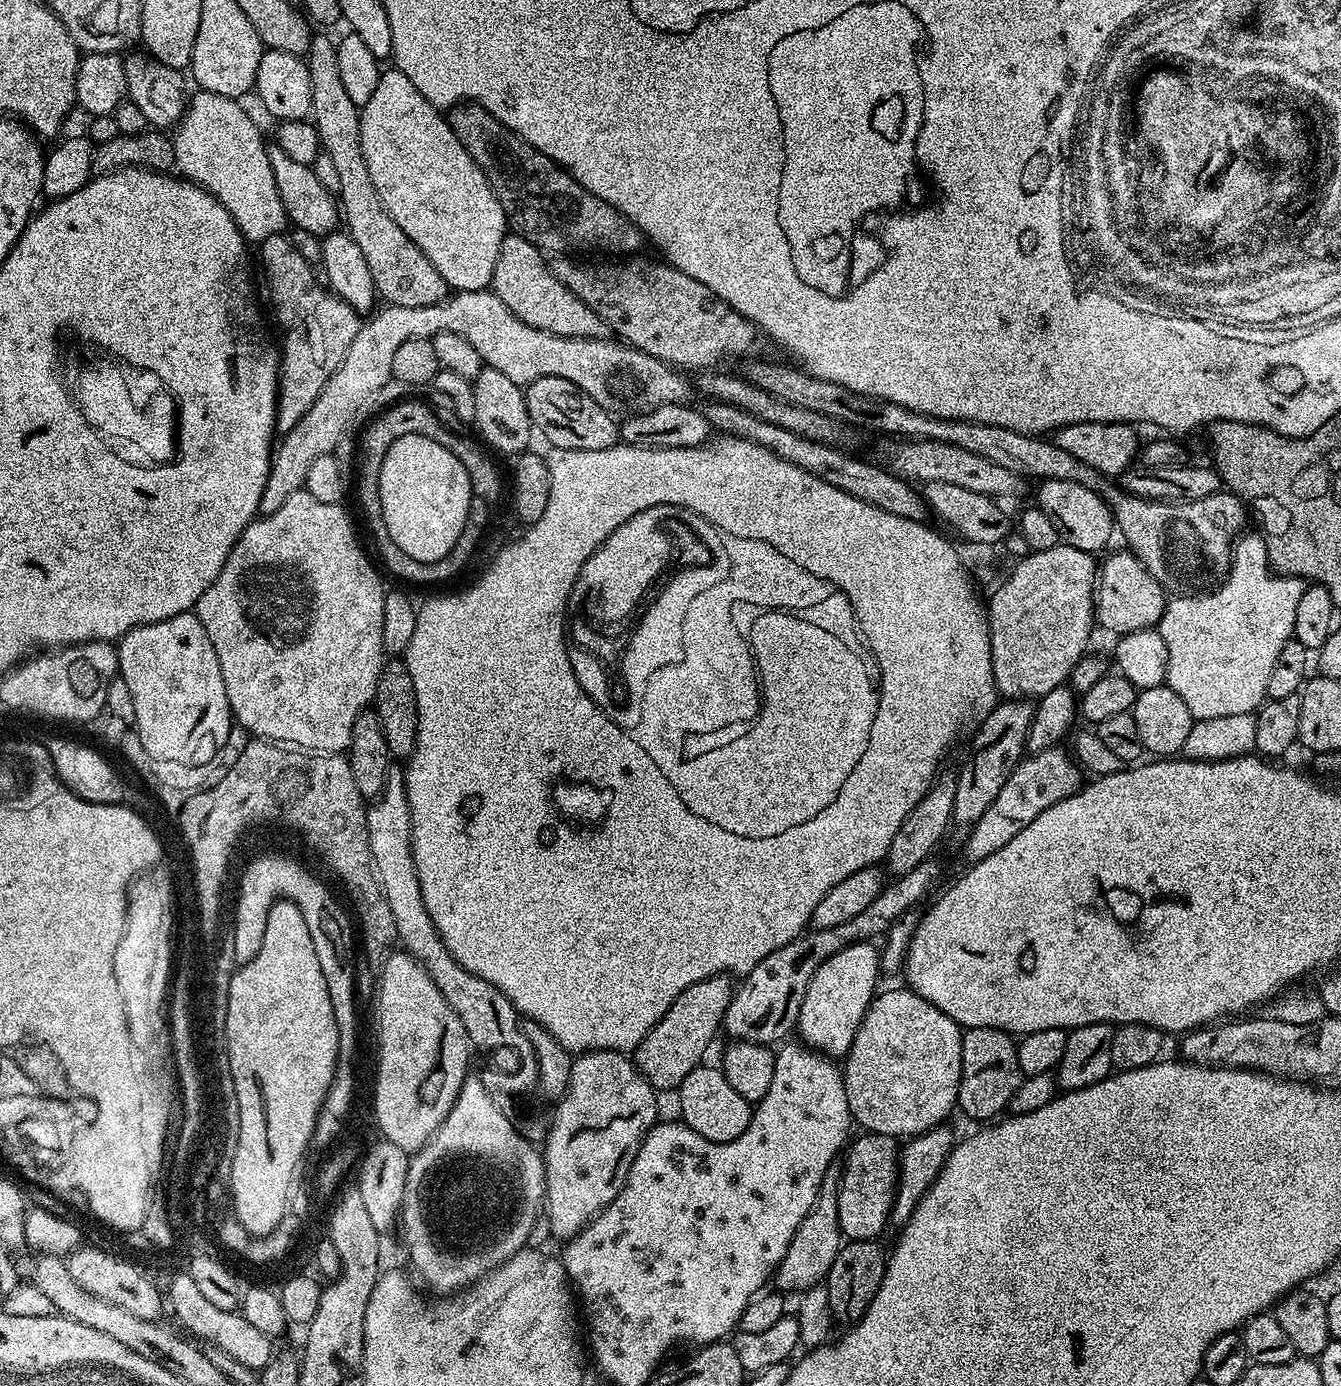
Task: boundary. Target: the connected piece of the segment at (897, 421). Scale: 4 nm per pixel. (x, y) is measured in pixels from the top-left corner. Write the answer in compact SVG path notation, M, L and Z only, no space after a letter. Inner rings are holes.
M745 359L742 375L754 386L758 386L763 392L768 392L777 400L785 400L787 404L802 406L802 410L814 410L814 414L829 416L832 420L839 420L849 426L861 424L868 432L889 432L892 438L907 438L910 440L933 440L934 442L946 442L950 446L962 446L962 450L970 450L970 454L979 454L982 458L990 458L990 462L1005 467L1006 470L1014 470L1014 474L1025 478L1033 476L1036 482L1046 480L1061 480L1062 482L1078 482L1090 490L1102 493L1112 509L1112 518L1115 527L1124 535L1127 551L1138 557L1142 566L1154 574L1154 578L1161 586L1172 594L1200 594L1213 586L1219 585L1228 574L1232 562L1233 545L1238 537L1245 531L1244 516L1246 509L1243 502L1237 496L1233 496L1227 490L1221 490L1210 494L1206 498L1197 500L1147 500L1131 496L1123 487L1106 483L1106 477L1098 470L1086 466L1086 462L1078 462L1071 454L1066 454L1048 438L1040 436L1027 436L1021 432L1006 430L1000 426L978 424L969 420L947 420L946 418L934 418L921 412L906 410L904 406L898 406L885 400L875 400L872 396L863 396L857 392L846 390L832 382L826 382L817 376L811 376L809 372L799 367L784 364L767 364L764 360Z

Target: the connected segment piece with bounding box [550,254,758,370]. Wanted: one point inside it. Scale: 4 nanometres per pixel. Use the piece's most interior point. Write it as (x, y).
(655, 308)

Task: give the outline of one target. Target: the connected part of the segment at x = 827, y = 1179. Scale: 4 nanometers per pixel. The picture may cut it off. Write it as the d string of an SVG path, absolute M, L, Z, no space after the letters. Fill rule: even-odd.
M836 1166L825 1170L822 1186L814 1198L814 1206L810 1206L806 1218L802 1218L798 1230L794 1230L794 1238L790 1242L782 1262L776 1265L774 1284L781 1293L799 1294L805 1292L807 1288L821 1283L827 1277L830 1266L834 1266L834 1258L842 1243L842 1233L838 1222L840 1174L841 1169Z

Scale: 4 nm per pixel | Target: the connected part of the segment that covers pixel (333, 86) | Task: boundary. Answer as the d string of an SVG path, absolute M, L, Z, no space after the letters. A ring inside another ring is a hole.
M313 35L312 44L306 53L310 70L310 102L312 103L311 123L316 125L323 155L334 162L338 169L338 207L343 223L352 241L362 250L366 266L374 278L379 299L394 306L434 306L448 299L448 283L434 270L434 266L414 246L414 242L390 218L378 190L370 178L366 158L362 158L362 134L360 133L360 108L346 95L342 77L338 75L338 54L333 37Z

